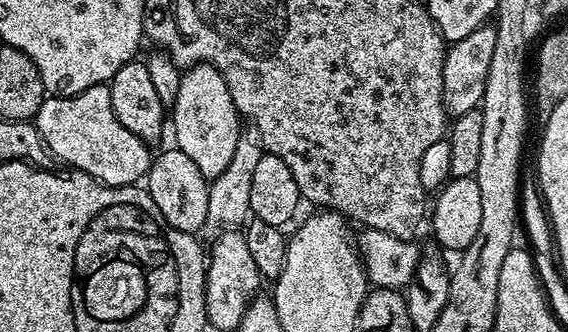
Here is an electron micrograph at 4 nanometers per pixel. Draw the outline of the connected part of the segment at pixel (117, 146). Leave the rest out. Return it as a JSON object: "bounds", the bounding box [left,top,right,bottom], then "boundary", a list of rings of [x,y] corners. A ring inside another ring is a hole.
{"bounds":[34,85,154,186],"boundary":[[[107,85],[95,86],[72,98],[45,97],[42,108],[36,113],[34,125],[53,158],[65,167],[86,172],[106,186],[130,186],[139,183],[151,168],[154,154],[153,151],[148,151],[151,150],[149,143],[134,135],[118,120],[111,108],[111,92]]]}

